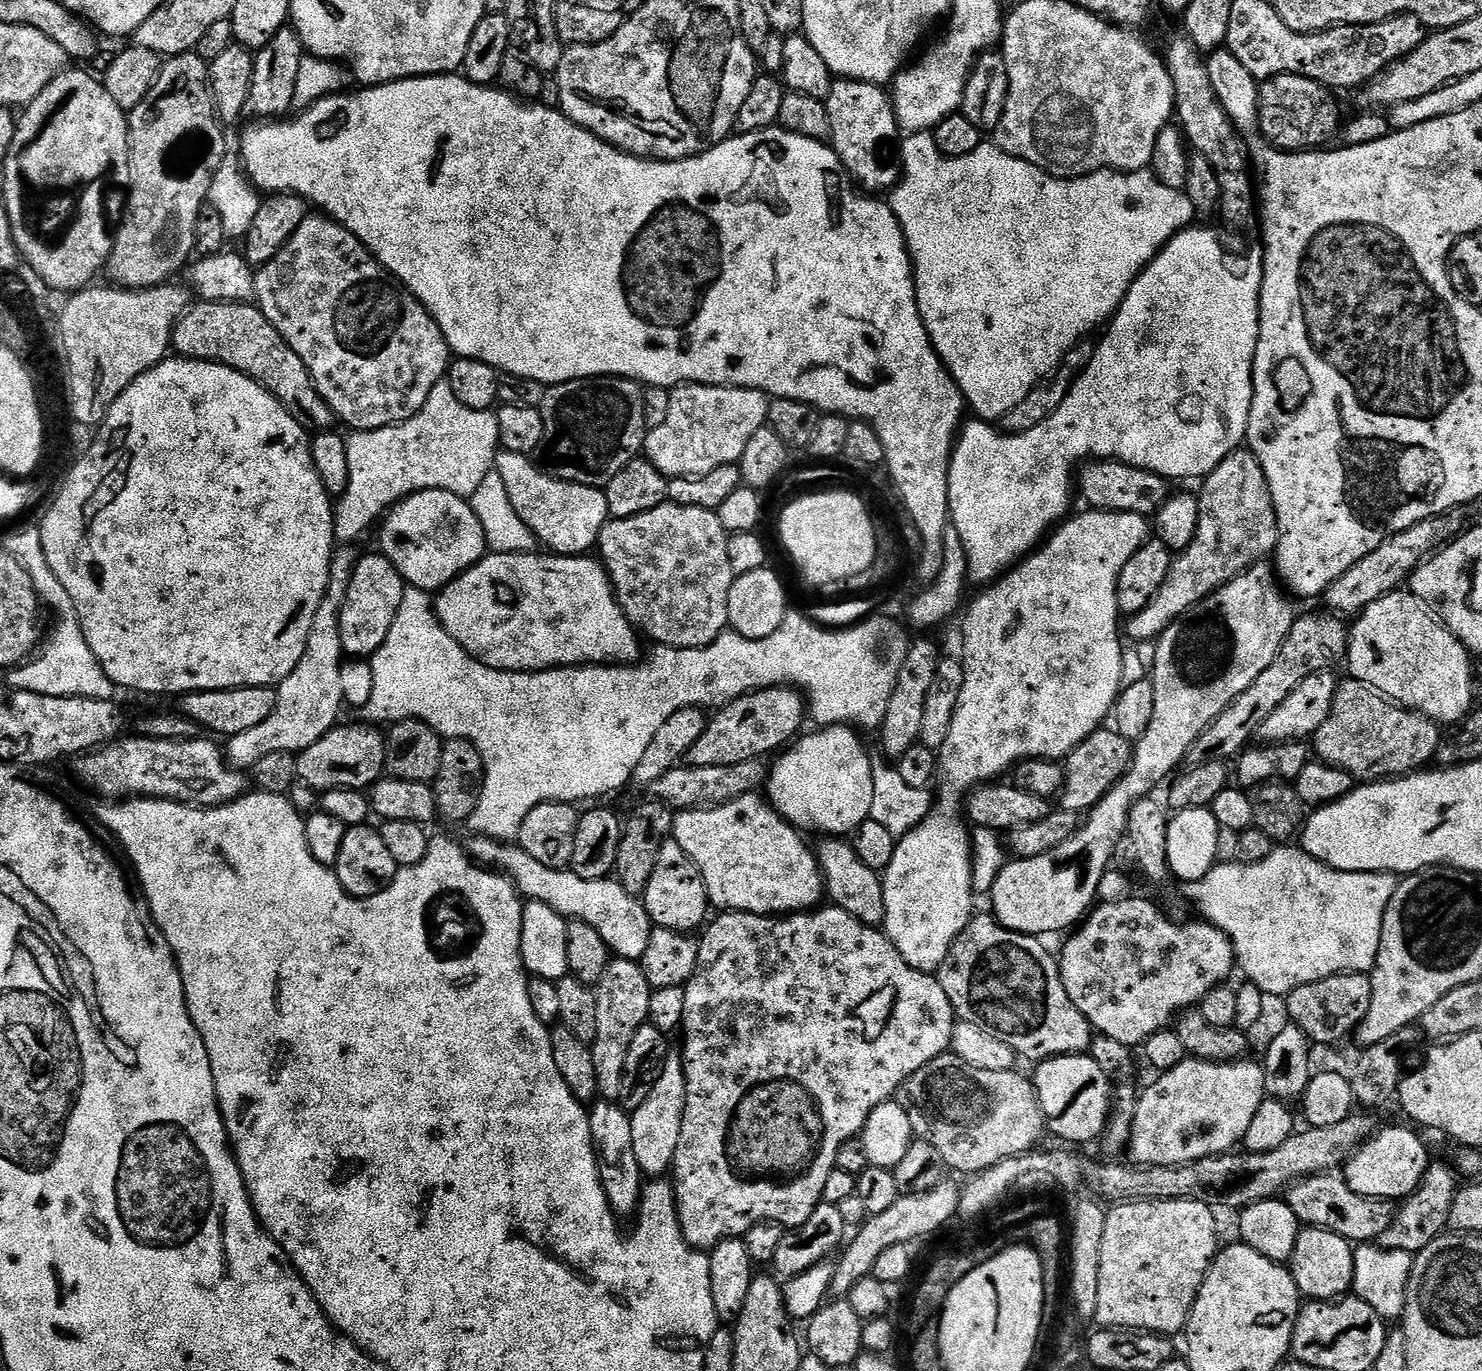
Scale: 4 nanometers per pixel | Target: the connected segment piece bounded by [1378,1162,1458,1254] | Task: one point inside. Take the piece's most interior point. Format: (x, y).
(1423, 1217)

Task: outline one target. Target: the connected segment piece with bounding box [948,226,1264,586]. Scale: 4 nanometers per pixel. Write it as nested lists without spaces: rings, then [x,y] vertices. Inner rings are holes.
[[[1189,226],[1179,232],[1163,250],[1140,272],[1140,277],[1130,286],[1126,298],[1120,303],[1116,315],[1103,329],[1104,337],[1098,340],[1090,362],[1084,372],[1072,383],[1070,394],[1066,394],[1066,402],[1054,410],[1034,430],[1002,434],[999,427],[987,420],[972,418],[961,427],[956,447],[952,450],[952,461],[948,471],[948,510],[950,524],[958,528],[962,546],[965,547],[968,559],[967,579],[987,586],[1003,577],[1010,568],[1015,568],[1025,556],[1029,555],[1073,511],[1072,492],[1074,496],[1074,477],[1078,466],[1093,458],[1098,460],[1121,460],[1135,468],[1147,472],[1155,472],[1157,476],[1176,480],[1192,480],[1203,478],[1216,469],[1232,452],[1237,451],[1245,443],[1252,409],[1252,367],[1258,346],[1260,333],[1260,283],[1264,277],[1264,258],[1259,251],[1248,256],[1248,265],[1241,272],[1235,272],[1228,265],[1228,256],[1224,253],[1224,244],[1208,228]]]

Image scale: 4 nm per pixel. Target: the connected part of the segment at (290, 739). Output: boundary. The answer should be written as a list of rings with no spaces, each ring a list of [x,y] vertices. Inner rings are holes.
[[[340,546],[333,551],[330,562],[330,578],[326,586],[326,594],[318,606],[318,614],[314,614],[314,623],[310,625],[310,634],[306,638],[306,650],[302,658],[298,658],[298,666],[290,670],[290,674],[281,680],[276,688],[276,705],[266,718],[266,722],[253,726],[250,730],[242,730],[242,734],[231,737],[226,744],[226,759],[234,768],[251,770],[257,762],[266,758],[266,754],[282,754],[290,752],[299,754],[305,752],[314,742],[318,742],[331,728],[337,727],[340,716],[340,707],[345,707],[345,700],[342,688],[342,670],[346,663],[346,653],[342,646],[342,634],[340,633],[340,611],[346,598],[346,590],[350,590],[350,578],[352,569],[355,568],[358,559],[358,552],[355,547]]]

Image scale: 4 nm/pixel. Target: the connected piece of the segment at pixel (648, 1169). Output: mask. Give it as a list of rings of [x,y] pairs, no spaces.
[[[676,1050],[669,1051],[666,1066],[662,1066],[662,1074],[658,1076],[658,1082],[654,1084],[654,1090],[650,1092],[650,1098],[638,1106],[636,1112],[631,1113],[634,1126],[634,1155],[638,1157],[638,1166],[643,1170],[645,1177],[660,1176],[669,1171],[674,1162],[674,1154],[678,1150],[678,1137],[682,1135],[682,1118],[686,1110],[686,1074],[684,1073],[684,1061],[681,1053]]]

